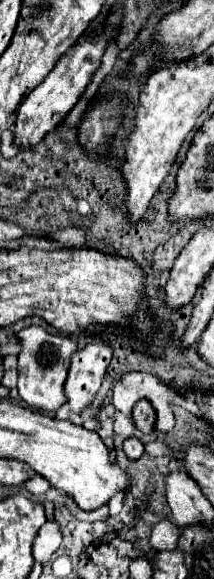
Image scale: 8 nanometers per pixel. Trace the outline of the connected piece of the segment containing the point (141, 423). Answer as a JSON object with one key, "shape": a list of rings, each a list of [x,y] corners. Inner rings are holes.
{"shape":[[[148,400],[136,402],[136,406],[134,406],[134,410],[132,410],[132,418],[134,418],[136,428],[138,428],[142,434],[154,432],[156,412],[154,412],[154,408],[152,408],[152,404],[150,404]]]}

